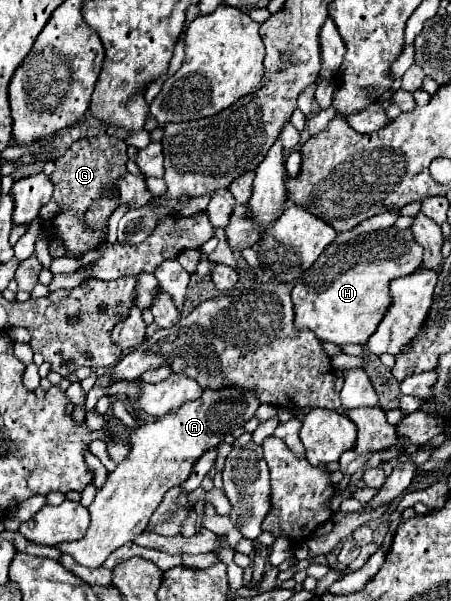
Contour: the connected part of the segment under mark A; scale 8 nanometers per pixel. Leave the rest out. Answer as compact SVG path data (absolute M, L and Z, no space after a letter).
M225 387L225 389L205 389L203 395L183 407L179 407L177 411L165 413L163 417L157 417L157 421L153 423L141 423L129 437L129 455L127 459L123 459L117 469L107 477L107 483L103 485L101 491L97 491L95 501L89 505L89 515L91 515L91 523L89 529L85 533L85 537L81 541L71 541L71 543L63 543L55 547L61 549L63 553L69 553L79 565L85 565L89 569L97 569L103 565L103 561L121 545L129 543L135 535L143 533L153 511L159 507L159 503L163 501L165 493L177 485L181 485L193 471L193 465L197 463L197 459L209 451L215 449L225 435L233 433L237 427L243 427L257 411L259 407L259 397L255 391L249 389L235 389L235 387Z

